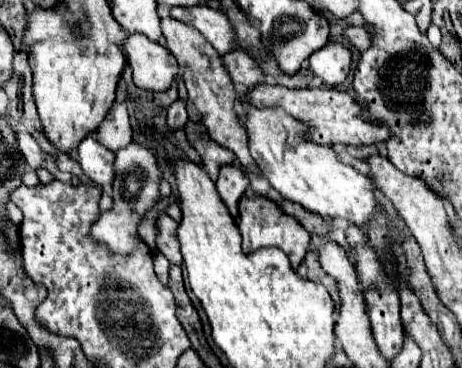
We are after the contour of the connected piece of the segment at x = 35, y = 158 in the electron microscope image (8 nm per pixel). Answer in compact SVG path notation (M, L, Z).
M18 133L18 141L20 141L20 149L22 149L22 155L26 157L26 163L36 171L42 167L44 163L44 155L38 147L38 143L34 141L34 137L30 133Z

